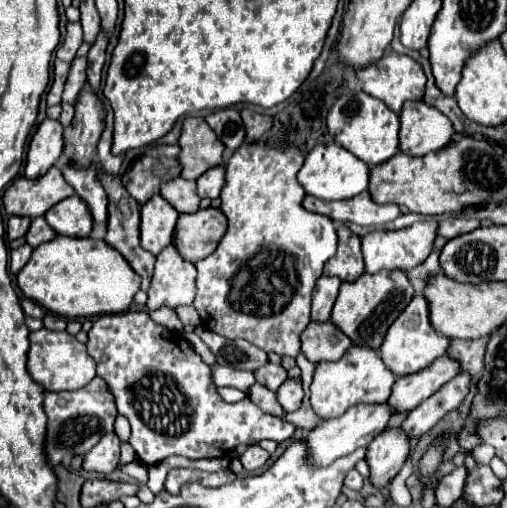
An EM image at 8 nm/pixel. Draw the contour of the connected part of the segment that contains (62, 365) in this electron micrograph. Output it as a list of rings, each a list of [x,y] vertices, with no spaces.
[[[38,329],[30,333],[30,351],[28,351],[28,373],[46,391],[66,391],[66,389],[80,389],[88,385],[96,377],[96,363],[88,355],[86,345],[80,343],[74,335],[66,331],[50,331]]]

